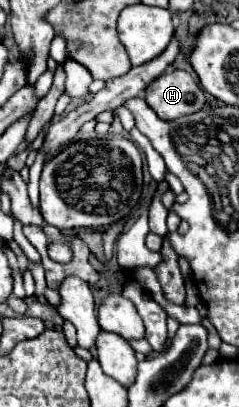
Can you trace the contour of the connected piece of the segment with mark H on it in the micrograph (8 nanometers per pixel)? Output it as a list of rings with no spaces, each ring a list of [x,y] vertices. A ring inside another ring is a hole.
[[[171,69],[145,89],[145,101],[165,121],[175,121],[203,109],[205,93],[195,79],[181,69]]]

